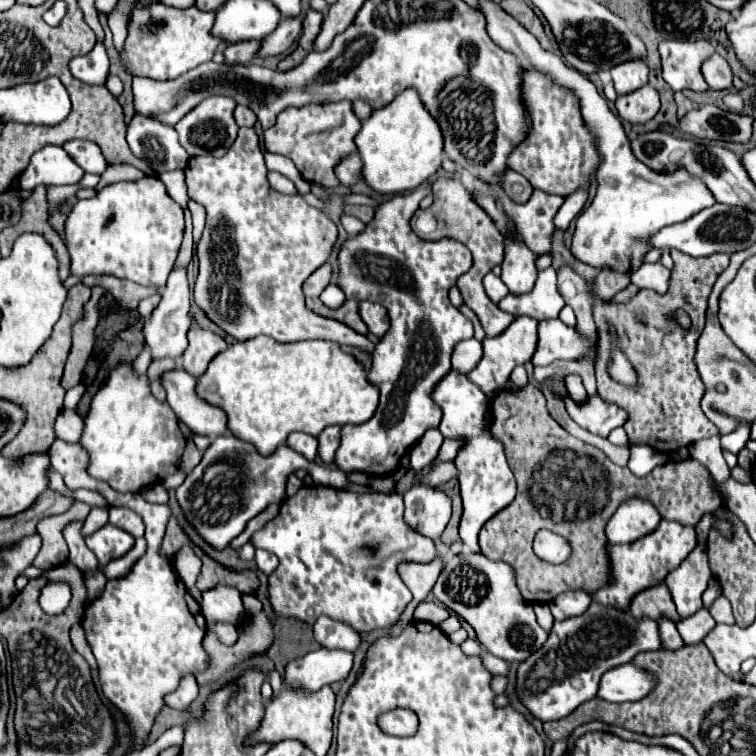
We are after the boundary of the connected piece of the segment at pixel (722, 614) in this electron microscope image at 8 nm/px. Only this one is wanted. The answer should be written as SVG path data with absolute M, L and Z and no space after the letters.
M719 596L711 606L709 606L709 612L711 616L715 618L715 622L721 622L721 624L735 624L735 618L731 614L731 604L725 596Z

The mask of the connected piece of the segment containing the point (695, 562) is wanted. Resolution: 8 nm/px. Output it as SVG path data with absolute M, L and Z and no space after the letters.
M697 544L693 554L689 554L679 568L675 568L663 584L669 588L671 598L677 606L677 612L681 618L695 614L699 608L703 608L701 594L707 588L707 582L711 578L705 544Z

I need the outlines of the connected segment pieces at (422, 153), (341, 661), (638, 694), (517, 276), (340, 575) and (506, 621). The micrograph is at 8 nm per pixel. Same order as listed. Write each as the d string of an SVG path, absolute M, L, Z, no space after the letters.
M415 88L403 90L391 104L375 110L359 130L355 144L363 160L367 184L381 194L413 190L441 168L443 132Z
M319 648L303 658L287 664L285 686L305 688L309 692L319 690L325 684L345 680L353 666L353 654L347 650L327 650Z
M627 662L603 674L597 696L605 698L607 702L633 702L645 698L655 686L657 676L653 672Z
M511 238L505 240L505 260L501 264L501 280L507 284L511 294L527 294L535 280L537 280L537 268L535 268L535 254L529 252L529 248L523 242L515 242Z
M303 486L295 496L281 504L277 518L265 524L263 530L253 534L257 548L269 550L279 556L277 570L269 576L269 594L273 610L279 616L289 616L315 624L319 616L351 622L357 632L385 630L393 626L407 604L413 600L411 590L403 584L397 566L403 562L431 562L437 556L431 538L417 534L403 518L403 496L379 494L353 494L329 486Z
M461 552L445 562L433 594L475 628L479 642L491 654L507 662L523 662L547 640L547 632L537 624L533 604L523 600L515 584L515 570L507 562L487 560L479 552Z

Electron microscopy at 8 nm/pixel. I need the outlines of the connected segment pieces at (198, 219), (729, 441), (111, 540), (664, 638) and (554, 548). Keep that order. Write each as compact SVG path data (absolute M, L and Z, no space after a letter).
M193 200L189 201L188 208L191 210L191 214L193 214L193 236L195 236L195 246L197 246L199 240L201 240L203 228L205 228L206 211L202 205Z
M745 424L745 426L737 428L735 432L723 436L723 438L721 438L723 450L727 450L727 452L731 452L731 454L739 454L739 450L741 450L741 448L745 446L745 442L749 440L749 428L751 428L751 424Z
M105 524L97 532L85 536L85 542L87 542L89 550L97 556L99 564L105 566L111 560L127 554L133 548L135 538L129 532L125 532L113 524Z
M663 616L663 618L657 620L657 624L659 624L659 634L661 634L661 646L663 646L663 650L679 650L679 648L685 646L681 642L677 626L675 626L675 622L671 618Z
M539 530L537 536L535 536L533 548L535 548L535 554L537 554L539 558L547 560L547 562L565 562L565 560L571 556L571 546L569 546L569 542L567 542L563 536L555 536L555 532L551 532L551 530Z

